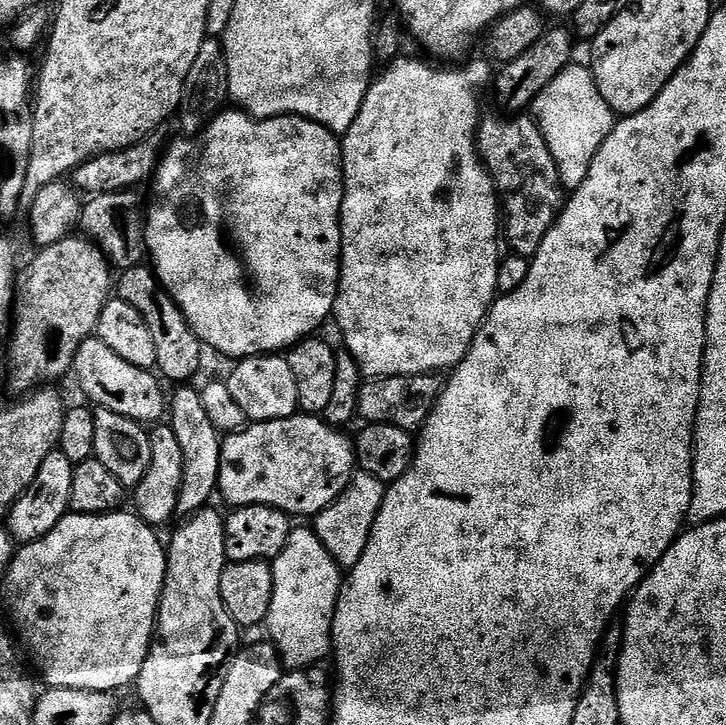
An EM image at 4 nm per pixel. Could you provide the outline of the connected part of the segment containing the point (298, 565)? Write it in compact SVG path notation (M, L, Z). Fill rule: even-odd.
M300 526L293 527L286 546L270 567L274 594L266 621L267 639L280 653L285 669L303 670L319 665L332 652L332 623L342 587L342 569L315 531Z

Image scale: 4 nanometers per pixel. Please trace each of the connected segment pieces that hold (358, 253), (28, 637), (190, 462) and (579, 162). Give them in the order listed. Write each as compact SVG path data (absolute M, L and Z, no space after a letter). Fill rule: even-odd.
M406 56L397 57L391 61L385 68L384 74L373 81L368 88L366 98L362 102L362 110L358 114L358 118L354 118L354 126L350 126L350 130L343 133L342 136L342 159L344 161L344 197L342 198L342 210L340 211L340 229L342 230L342 250L340 251L340 287L336 294L336 307L334 309L334 321L340 327L340 332L344 335L343 347L351 353L358 362L361 373L368 378L383 378L385 376L417 376L423 372L433 374L443 373L443 368L447 370L455 369L456 365L464 360L464 355L470 350L470 346L474 342L474 338L478 334L478 330L484 325L484 321L488 319L488 312L492 309L493 304L498 299L498 276L499 268L502 261L502 253L500 254L500 244L502 248L502 204L498 199L496 186L492 178L491 172L488 171L483 160L480 159L478 151L478 129L482 119L482 111L480 112L480 90L482 86L488 85L495 77L496 68L492 66L493 61L476 60L462 68L460 66L440 66L438 68L432 66L431 61L418 60L416 58L406 58Z
M124 511L107 512L101 516L82 516L79 514L63 516L58 522L58 526L54 526L54 530L50 530L50 534L46 534L40 540L25 543L17 551L15 558L12 559L10 570L3 581L3 584L5 583L4 588L8 591L8 608L12 611L10 620L18 636L18 631L20 631L21 637L19 636L19 639L21 641L24 639L28 643L28 648L32 651L37 666L40 667L41 673L39 672L39 675L42 680L42 675L44 675L45 685L48 688L115 693L116 688L124 688L127 684L129 687L135 681L142 670L145 658L148 657L148 649L152 646L156 631L156 613L160 610L160 595L164 589L164 575L166 574L168 558L165 545L162 540L160 544L159 538L156 537L157 529L141 520L131 511L128 511L129 513Z
M192 386L177 388L180 389L170 396L170 426L174 434L178 434L178 442L182 445L182 490L178 494L176 511L181 517L187 518L201 508L209 507L211 500L208 499L217 495L222 433L216 429L214 422L210 422L199 391L195 387L192 389Z
M579 62L569 64L538 94L531 111L546 138L546 146L550 146L550 154L554 154L561 184L568 190L582 186L602 142L606 142L614 127L612 107L602 98L591 67L584 65L583 68Z

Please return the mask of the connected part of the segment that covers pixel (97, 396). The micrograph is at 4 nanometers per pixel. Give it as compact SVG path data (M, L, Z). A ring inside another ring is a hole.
M89 338L82 342L74 365L74 377L76 376L81 390L93 400L91 403L97 409L136 420L145 426L155 425L166 416L166 392L164 396L160 389L161 381L152 375L151 371L130 366L126 358L118 358L118 354L114 354L114 350L110 350L110 346L106 346L106 342L99 338Z

